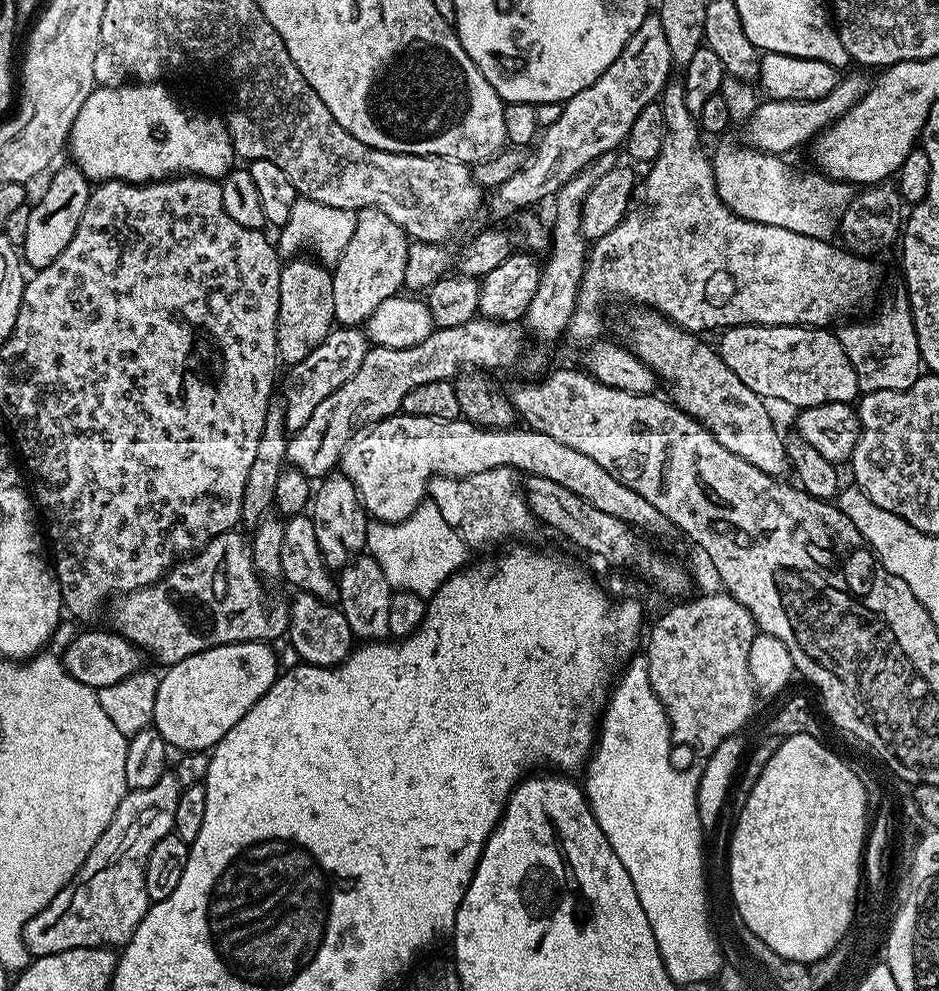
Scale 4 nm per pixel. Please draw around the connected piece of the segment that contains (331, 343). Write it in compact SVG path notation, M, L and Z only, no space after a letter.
M340 326L328 333L328 337L302 362L291 365L287 369L288 377L283 377L282 388L284 384L284 393L282 399L284 402L284 421L288 427L289 433L297 432L306 422L310 422L310 414L314 414L314 409L318 407L318 402L330 398L338 386L342 386L362 366L362 358L366 358L370 347L370 341L363 331L356 326Z

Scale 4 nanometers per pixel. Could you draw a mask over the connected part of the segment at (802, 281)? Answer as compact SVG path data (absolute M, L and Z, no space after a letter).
M680 78L669 79L667 86L662 93L662 107L666 120L666 138L662 138L662 150L656 156L652 168L648 172L648 177L643 177L642 183L634 193L636 205L629 207L627 214L618 222L610 234L598 238L588 249L588 259L584 261L584 276L580 279L580 292L576 295L576 309L572 312L572 317L568 322L566 336L572 340L584 340L583 342L596 342L601 339L604 332L604 316L600 313L600 307L607 300L612 300L615 296L625 296L628 300L633 300L633 305L643 306L648 310L655 310L660 315L671 320L680 328L685 328L688 332L697 334L708 334L711 328L723 330L742 326L743 324L761 324L762 326L790 326L795 324L801 328L828 328L831 320L839 321L841 318L848 318L855 308L860 308L864 300L868 300L876 292L876 268L871 264L871 259L861 258L843 247L835 248L835 243L819 240L814 237L807 237L804 234L796 234L792 230L786 230L780 226L764 225L762 222L748 221L746 218L738 217L728 208L726 202L719 197L716 189L715 175L712 172L712 162L709 153L704 153L704 148L700 145L702 131L697 117L690 110L686 110L686 94L684 93L684 81Z

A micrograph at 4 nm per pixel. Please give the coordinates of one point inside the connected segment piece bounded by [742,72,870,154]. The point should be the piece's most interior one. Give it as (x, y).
(777, 126)

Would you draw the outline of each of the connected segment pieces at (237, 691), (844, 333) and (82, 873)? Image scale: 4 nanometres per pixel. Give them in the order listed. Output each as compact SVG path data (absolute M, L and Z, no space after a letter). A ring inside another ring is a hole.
M247 640L241 644L223 644L214 646L210 650L202 650L190 658L182 658L182 662L171 665L168 672L159 677L157 686L157 697L154 703L154 714L152 724L156 733L163 738L169 749L177 753L185 752L208 752L216 747L224 735L270 690L278 675L276 668L276 656L271 652L267 643L258 640Z
M907 295L894 297L889 304L881 306L877 316L872 316L869 320L855 320L841 323L838 335L842 350L846 350L846 358L850 358L858 374L861 393L878 390L897 392L914 386L914 382L922 374L922 361ZM852 322L853 324L848 324Z
M166 774L158 778L154 786L133 788L122 798L110 826L106 826L102 838L94 842L94 850L90 850L86 862L80 867L76 877L44 909L34 914L30 922L26 922L24 941L34 958L75 948L102 948L127 944L138 922L142 922L142 918L150 907L144 877L150 850L154 850L154 845L162 838L173 835L174 810L178 810L178 798L181 791L175 775Z

